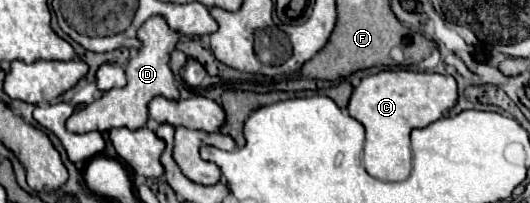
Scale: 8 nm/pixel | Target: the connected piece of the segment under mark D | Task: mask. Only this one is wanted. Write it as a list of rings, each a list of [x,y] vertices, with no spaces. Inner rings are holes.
[[[151,16],[137,32],[137,40],[141,46],[137,48],[137,54],[127,60],[125,64],[125,76],[127,84],[123,88],[111,88],[107,90],[99,100],[87,104],[81,110],[75,110],[71,118],[67,120],[67,130],[75,134],[85,134],[91,130],[97,132],[107,132],[111,128],[129,128],[129,130],[139,130],[145,126],[149,112],[147,104],[155,96],[165,96],[169,100],[179,100],[179,90],[175,86],[173,72],[169,68],[171,52],[175,50],[177,42],[181,40],[181,34],[173,28],[169,28],[167,20],[163,16]]]

